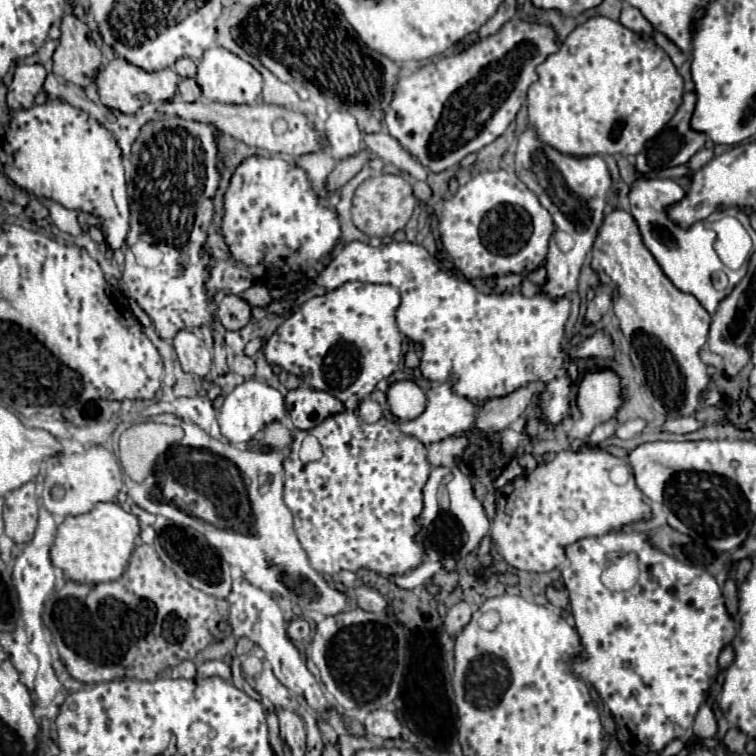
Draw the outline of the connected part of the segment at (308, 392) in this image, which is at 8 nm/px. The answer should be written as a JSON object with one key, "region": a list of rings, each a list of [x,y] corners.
{"region":[[[300,386],[286,394],[286,410],[292,418],[292,424],[300,430],[310,430],[318,426],[328,416],[340,412],[344,406],[334,396]]]}

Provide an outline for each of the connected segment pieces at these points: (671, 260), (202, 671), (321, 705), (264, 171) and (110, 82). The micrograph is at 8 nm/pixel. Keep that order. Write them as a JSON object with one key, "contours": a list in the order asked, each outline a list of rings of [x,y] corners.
{"contours":[[[[652,178],[652,180],[636,180],[628,192],[628,200],[630,200],[630,214],[634,216],[642,240],[646,244],[646,248],[652,252],[652,256],[656,258],[656,262],[660,264],[660,268],[664,270],[664,274],[672,280],[672,284],[688,294],[694,294],[698,298],[698,302],[710,312],[714,314],[718,304],[732,292],[732,288],[742,280],[742,268],[738,270],[730,270],[728,266],[722,264],[722,260],[718,258],[718,254],[714,252],[714,238],[716,234],[706,228],[704,222],[696,222],[694,226],[690,226],[688,230],[676,226],[672,220],[668,220],[666,216],[666,206],[678,202],[680,198],[684,198],[684,190],[678,186],[678,182],[670,180],[670,178]]],[[[208,660],[198,666],[198,676],[220,676],[222,680],[230,680],[230,666],[222,660]]],[[[236,578],[232,582],[232,590],[228,594],[228,604],[230,604],[230,626],[232,626],[232,634],[236,638],[250,638],[254,644],[258,644],[264,654],[266,660],[270,662],[274,676],[288,686],[294,694],[306,698],[306,702],[322,716],[330,716],[330,712],[326,712],[328,700],[324,696],[324,688],[322,684],[316,682],[316,678],[312,676],[310,668],[306,666],[306,660],[302,660],[302,654],[296,650],[296,646],[292,644],[292,640],[286,634],[286,620],[282,616],[282,610],[278,608],[278,604],[272,600],[272,596],[252,584],[248,584],[244,578]]],[[[264,154],[250,156],[234,172],[230,180],[230,188],[224,194],[222,230],[234,262],[256,270],[260,266],[264,270],[262,274],[266,274],[266,278],[274,282],[276,280],[288,282],[288,280],[300,278],[298,268],[314,266],[324,256],[332,254],[340,238],[340,224],[338,224],[336,212],[326,210],[326,202],[320,200],[316,192],[312,192],[310,182],[306,180],[306,174],[296,164],[290,164],[284,158],[264,156]]],[[[112,58],[94,76],[94,84],[96,84],[96,90],[98,90],[100,102],[104,106],[118,108],[124,114],[134,114],[144,102],[156,104],[156,102],[170,100],[176,92],[178,80],[180,80],[180,76],[174,74],[172,68],[164,68],[164,70],[158,70],[158,72],[146,72],[140,66],[134,66],[134,64],[126,62],[124,58]]]]}

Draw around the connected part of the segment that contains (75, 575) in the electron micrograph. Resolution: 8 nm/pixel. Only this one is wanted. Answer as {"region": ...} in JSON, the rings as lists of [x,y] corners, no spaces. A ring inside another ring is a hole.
{"region":[[[98,504],[94,510],[80,516],[66,516],[58,524],[50,560],[62,570],[64,578],[78,584],[98,584],[118,580],[130,560],[140,534],[140,524],[134,514],[124,512],[118,504]]]}

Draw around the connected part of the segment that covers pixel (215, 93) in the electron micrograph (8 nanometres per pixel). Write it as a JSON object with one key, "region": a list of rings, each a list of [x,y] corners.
{"region":[[[208,48],[202,54],[196,70],[196,82],[202,90],[204,100],[224,104],[252,104],[262,90],[262,76],[252,68],[252,64],[240,60],[224,48]]]}

